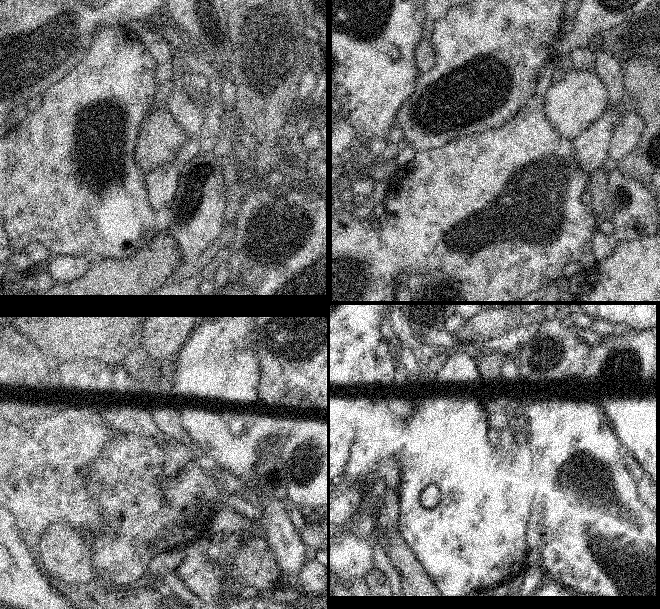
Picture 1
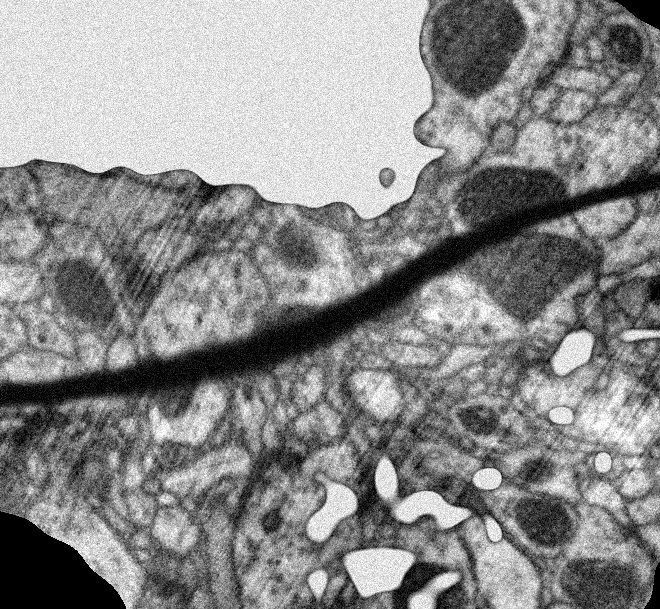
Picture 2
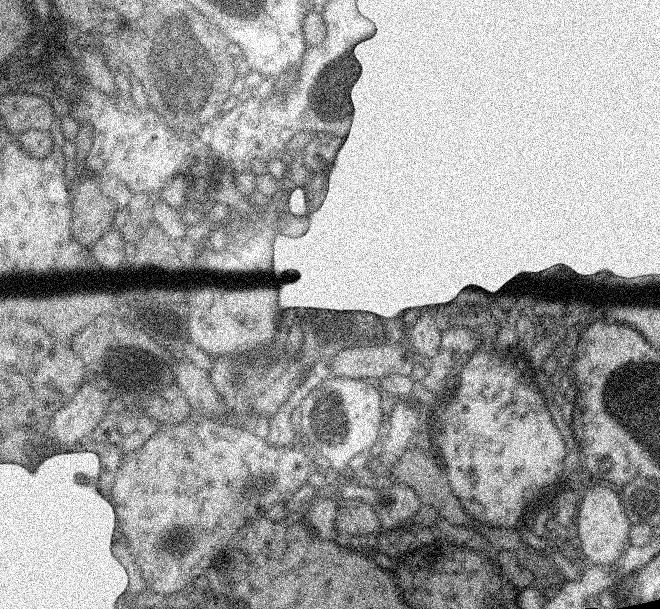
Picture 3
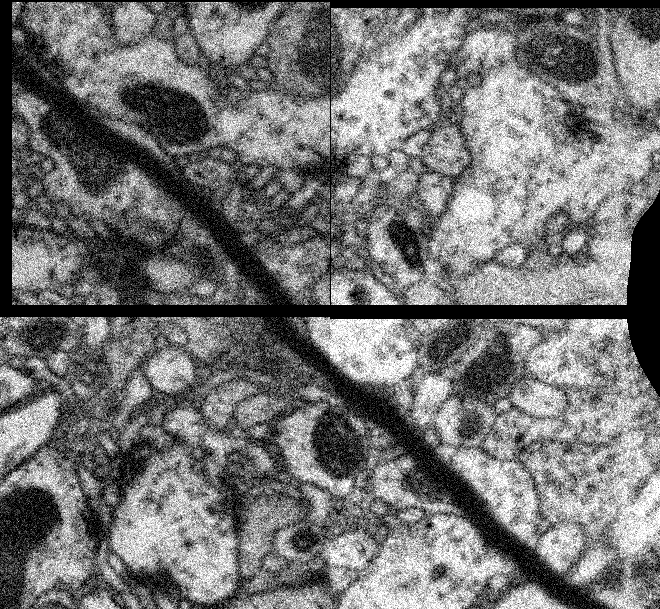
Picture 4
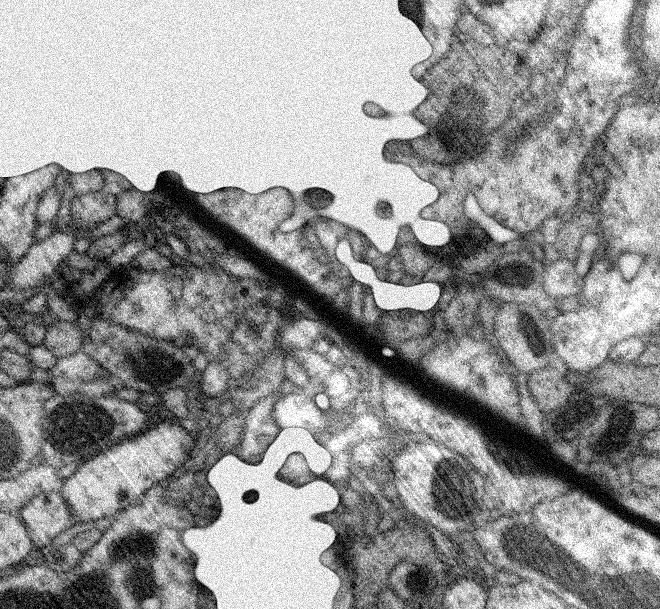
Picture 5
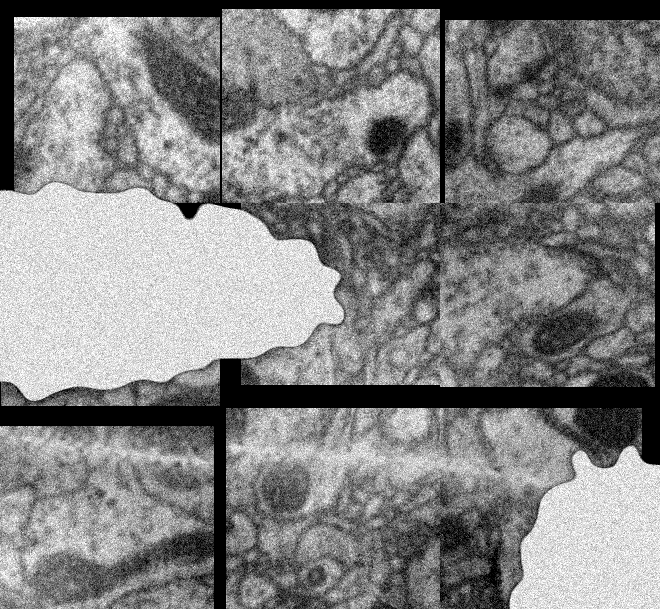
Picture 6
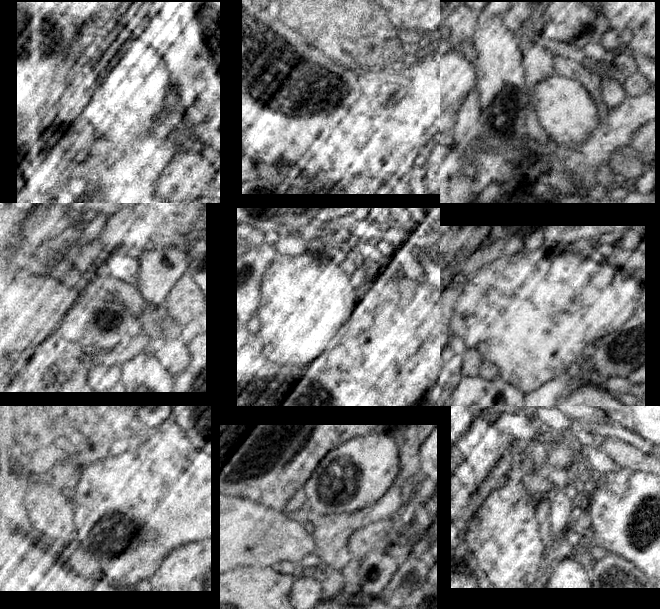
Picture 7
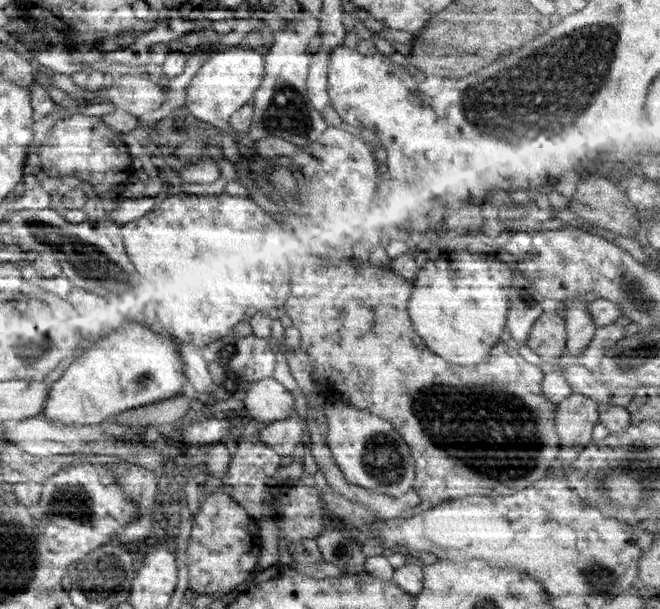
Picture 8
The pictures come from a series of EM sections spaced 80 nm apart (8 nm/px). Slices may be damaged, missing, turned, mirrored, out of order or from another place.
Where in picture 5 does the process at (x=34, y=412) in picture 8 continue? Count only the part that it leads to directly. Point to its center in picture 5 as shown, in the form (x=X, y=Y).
(x=7, y=497)

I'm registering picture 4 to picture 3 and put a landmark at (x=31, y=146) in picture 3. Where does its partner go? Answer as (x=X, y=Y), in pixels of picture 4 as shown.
(x=487, y=77)

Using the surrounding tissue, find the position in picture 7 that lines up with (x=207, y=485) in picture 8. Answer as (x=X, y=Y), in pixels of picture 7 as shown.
(x=528, y=484)

